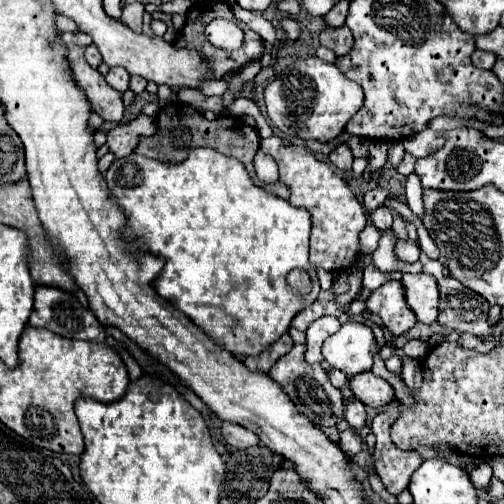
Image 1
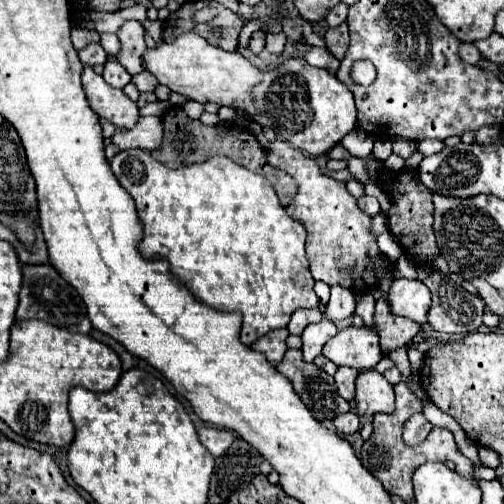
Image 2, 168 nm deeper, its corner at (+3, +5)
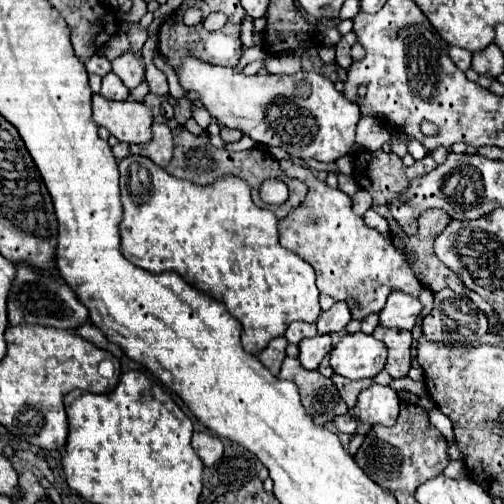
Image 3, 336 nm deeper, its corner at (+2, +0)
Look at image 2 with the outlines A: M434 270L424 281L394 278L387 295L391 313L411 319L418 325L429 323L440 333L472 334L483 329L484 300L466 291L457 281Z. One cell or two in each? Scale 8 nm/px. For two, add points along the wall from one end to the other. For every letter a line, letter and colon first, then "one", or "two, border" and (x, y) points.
A: two, border (423, 281), (431, 294), (431, 301), (426, 315), (427, 322)

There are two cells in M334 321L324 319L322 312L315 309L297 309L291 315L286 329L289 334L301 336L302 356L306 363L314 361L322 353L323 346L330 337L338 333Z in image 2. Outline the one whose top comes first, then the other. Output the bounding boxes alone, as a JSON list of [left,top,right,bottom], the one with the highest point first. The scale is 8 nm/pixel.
[[286,309,323,336],[300,319,338,363]]

